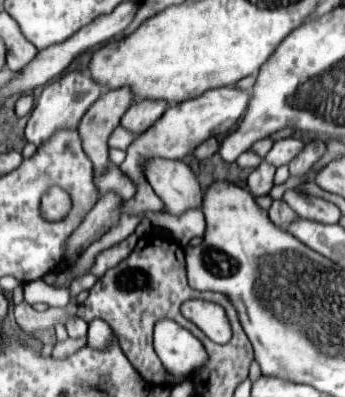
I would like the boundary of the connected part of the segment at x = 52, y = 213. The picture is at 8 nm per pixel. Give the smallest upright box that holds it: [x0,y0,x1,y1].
[42,188,70,220]

